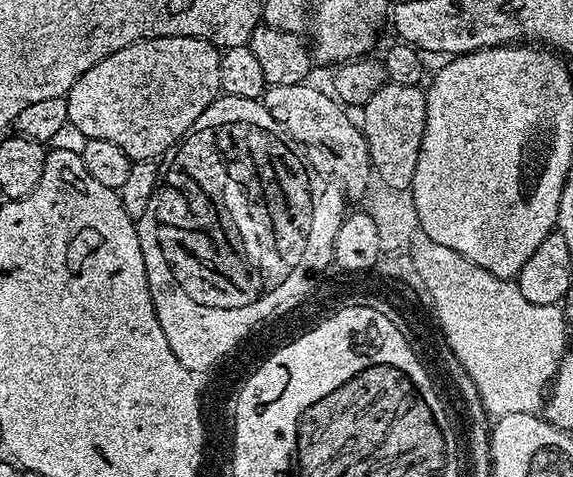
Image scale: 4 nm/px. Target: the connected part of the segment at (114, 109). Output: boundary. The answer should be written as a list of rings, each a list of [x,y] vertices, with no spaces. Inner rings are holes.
[[[153,37],[112,51],[96,67],[88,67],[66,92],[68,122],[84,131],[88,139],[108,139],[116,143],[131,161],[153,161],[161,158],[180,138],[190,132],[192,123],[222,93],[218,46],[199,37]]]

